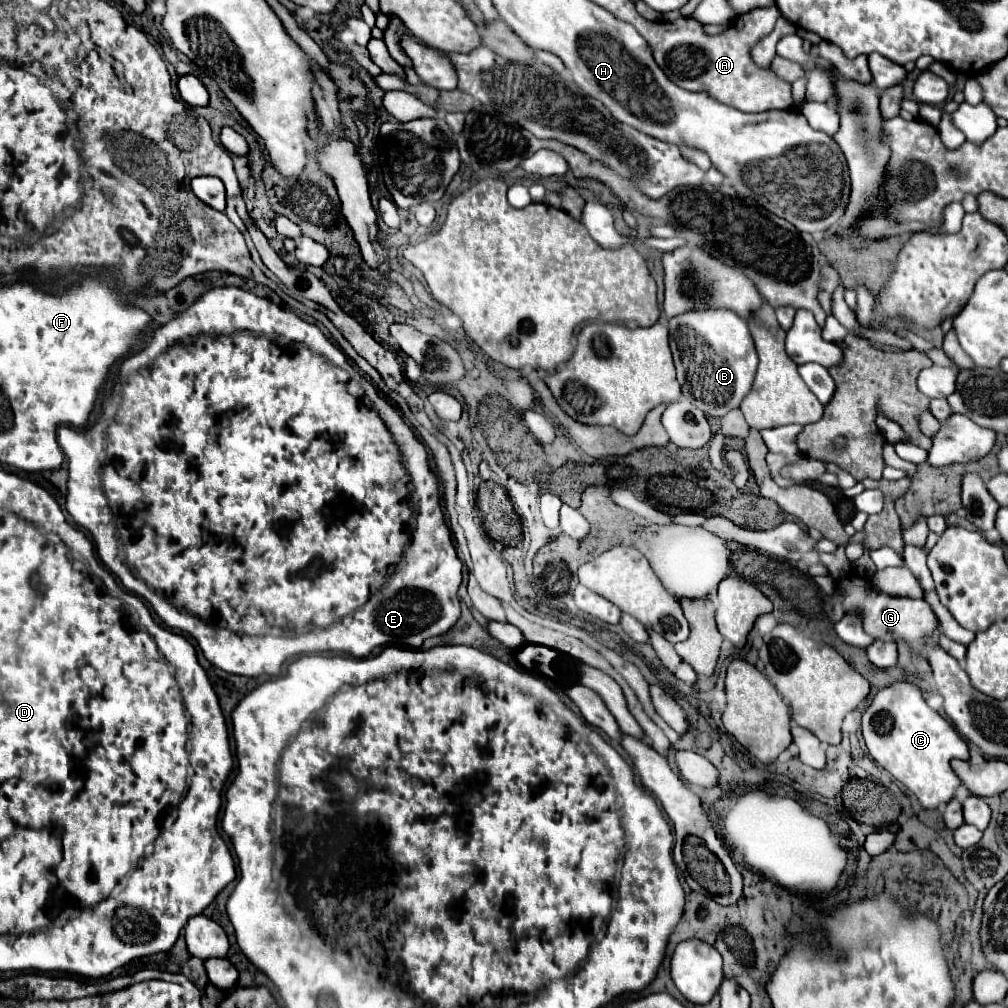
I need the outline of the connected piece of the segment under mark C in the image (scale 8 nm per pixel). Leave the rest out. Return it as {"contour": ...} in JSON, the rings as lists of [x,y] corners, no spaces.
{"contour":[[[895,682],[875,694],[873,702],[863,712],[863,740],[867,744],[871,758],[891,776],[895,776],[907,790],[911,790],[925,810],[933,810],[939,804],[943,806],[953,798],[953,792],[961,784],[961,780],[953,774],[949,762],[953,758],[959,760],[969,758],[969,748],[965,740],[945,718],[941,718],[933,708],[927,706],[927,702],[921,696],[921,690],[909,682]]]}

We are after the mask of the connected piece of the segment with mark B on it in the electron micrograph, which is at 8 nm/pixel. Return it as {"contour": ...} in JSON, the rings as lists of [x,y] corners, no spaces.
{"contour":[[[689,310],[689,314],[673,316],[669,320],[669,346],[679,384],[687,388],[693,404],[705,414],[725,416],[751,390],[757,352],[747,322],[731,310]]]}

